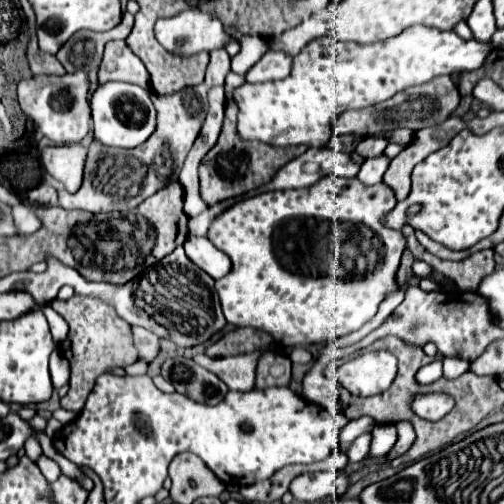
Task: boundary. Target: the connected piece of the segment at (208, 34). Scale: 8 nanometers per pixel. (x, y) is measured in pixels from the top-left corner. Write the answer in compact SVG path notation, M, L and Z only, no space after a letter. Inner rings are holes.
M187 9L175 17L157 19L155 23L157 41L177 55L195 55L201 51L215 51L227 45L227 35L223 35L223 23L201 9ZM185 39L185 45L179 41Z

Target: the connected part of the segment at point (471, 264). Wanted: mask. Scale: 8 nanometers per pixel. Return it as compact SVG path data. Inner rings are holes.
M405 225L403 227L403 235L409 243L409 251L413 251L415 259L421 259L425 263L429 263L439 275L443 275L447 281L455 281L455 285L461 291L477 291L479 283L493 273L495 269L495 261L493 261L493 251L485 249L479 253L473 253L471 257L463 259L463 261L443 261L431 253L427 253L421 243L415 239L415 231L413 227Z

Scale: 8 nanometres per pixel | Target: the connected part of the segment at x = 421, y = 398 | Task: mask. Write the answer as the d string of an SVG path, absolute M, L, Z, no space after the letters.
M429 393L417 395L411 408L423 419L438 421L445 413L449 413L449 409L452 409L454 405L454 399L445 393Z

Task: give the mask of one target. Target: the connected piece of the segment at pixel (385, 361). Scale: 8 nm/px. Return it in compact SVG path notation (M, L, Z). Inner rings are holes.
M389 351L359 355L337 369L343 389L357 397L373 396L387 390L397 375L397 359Z

